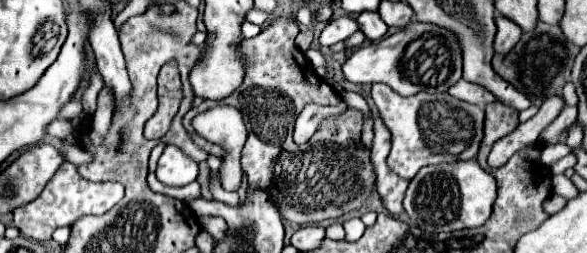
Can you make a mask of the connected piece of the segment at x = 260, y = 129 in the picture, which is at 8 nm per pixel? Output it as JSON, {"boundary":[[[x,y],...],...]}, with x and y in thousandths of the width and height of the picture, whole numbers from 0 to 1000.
{"boundary":[[[477,67],[443,138],[416,154],[409,186],[419,217],[416,328],[373,411],[409,431],[422,510],[422,549],[412,589],[422,763],[440,747],[457,755],[484,874],[525,889],[576,866],[624,810],[641,747],[641,684],[630,597],[613,557],[620,494],[617,439],[593,431],[586,455],[559,470],[525,565],[501,565],[501,478],[521,407],[574,415],[581,399],[566,344],[535,289],[528,241],[504,186],[504,138],[504,83]]]}

